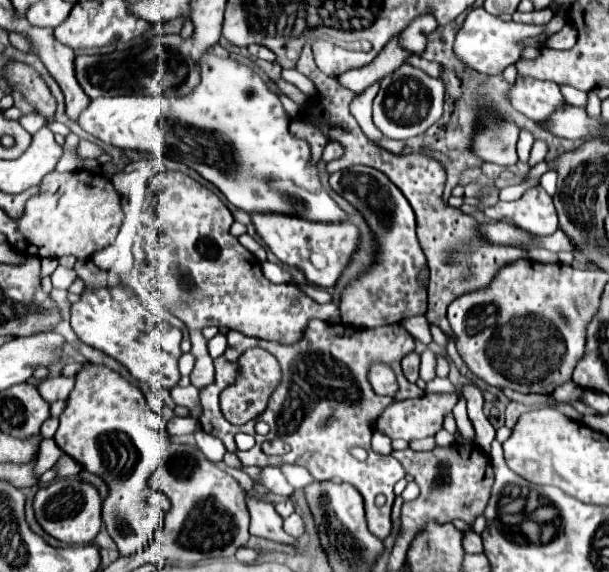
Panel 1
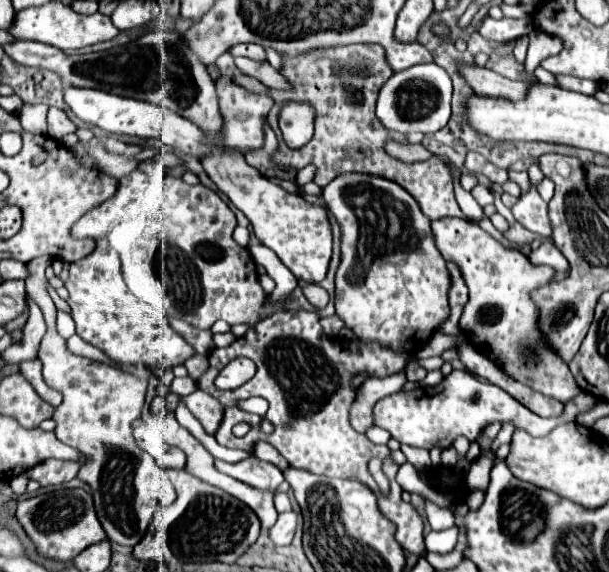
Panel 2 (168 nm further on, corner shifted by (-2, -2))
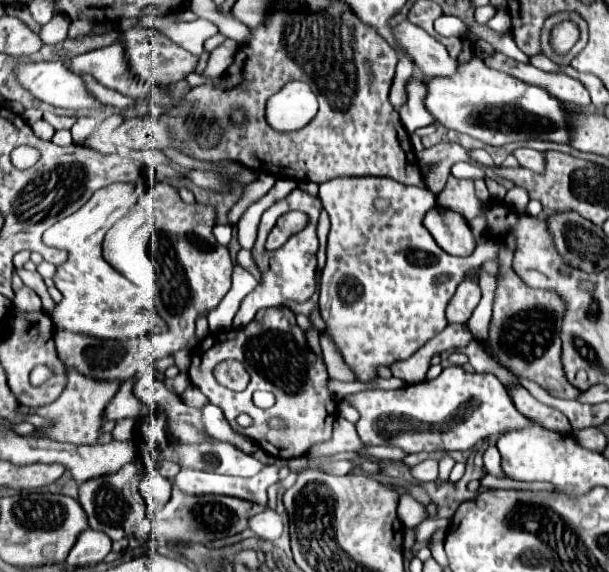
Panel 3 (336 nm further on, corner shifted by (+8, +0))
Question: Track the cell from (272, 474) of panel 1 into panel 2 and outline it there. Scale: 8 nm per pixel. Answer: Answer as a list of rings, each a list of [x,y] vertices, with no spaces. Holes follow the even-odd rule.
[[[249,457],[245,461],[233,463],[233,465],[217,459],[215,467],[219,471],[223,471],[225,475],[239,479],[241,483],[247,483],[249,487],[255,487],[261,491],[277,491],[277,487],[285,481],[283,473],[275,465],[261,461],[257,457]]]

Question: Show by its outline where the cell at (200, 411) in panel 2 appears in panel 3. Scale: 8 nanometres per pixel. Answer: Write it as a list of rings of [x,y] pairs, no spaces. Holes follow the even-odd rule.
[[[207,405],[207,407],[201,409],[201,413],[203,413],[205,429],[207,429],[207,433],[209,433],[211,437],[223,439],[223,441],[231,443],[233,447],[237,447],[237,449],[241,449],[243,453],[249,453],[249,455],[253,455],[253,453],[259,449],[259,445],[257,445],[255,441],[249,441],[249,437],[237,433],[237,431],[225,421],[225,417],[223,417],[221,409],[217,409],[217,405]]]

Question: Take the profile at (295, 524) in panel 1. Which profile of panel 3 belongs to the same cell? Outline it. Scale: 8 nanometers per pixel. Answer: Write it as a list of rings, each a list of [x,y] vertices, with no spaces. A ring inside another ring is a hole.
[[[267,507],[263,513],[257,513],[257,517],[249,519],[249,529],[261,539],[275,541],[283,531],[283,523],[281,523],[281,517]]]

